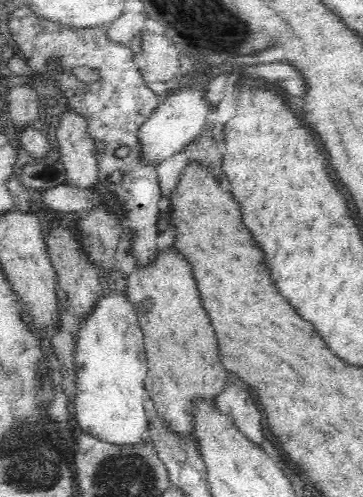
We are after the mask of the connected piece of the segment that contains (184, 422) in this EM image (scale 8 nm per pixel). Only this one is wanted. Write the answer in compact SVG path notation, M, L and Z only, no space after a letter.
M173 246L156 251L145 265L136 265L125 281L126 295L136 311L143 332L143 351L147 364L147 373L143 382L146 397L150 398L156 414L164 417L173 430L190 436L197 444L191 429L191 398L196 395L204 399L216 396L218 388L222 388L222 380L226 380L226 370L218 354L218 338L214 336L216 332L200 300L192 264Z

